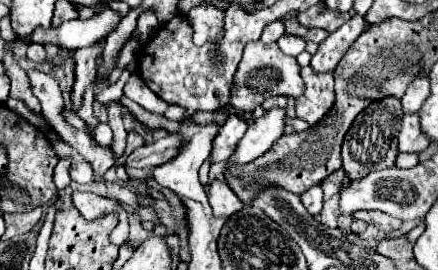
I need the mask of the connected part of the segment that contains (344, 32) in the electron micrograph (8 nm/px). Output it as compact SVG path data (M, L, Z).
M352 16L344 26L340 26L324 42L318 44L318 52L312 56L310 66L316 72L334 70L336 64L342 60L344 52L350 48L350 44L362 34L362 30L364 30L364 18Z

